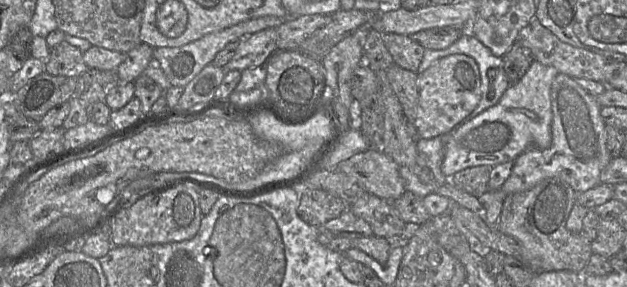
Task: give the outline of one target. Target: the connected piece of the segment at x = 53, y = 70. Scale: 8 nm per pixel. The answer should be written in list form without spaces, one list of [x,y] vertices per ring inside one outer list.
[[[67,41],[50,48],[50,55],[45,62],[45,71],[54,76],[78,77],[88,67],[83,59],[83,52]]]

